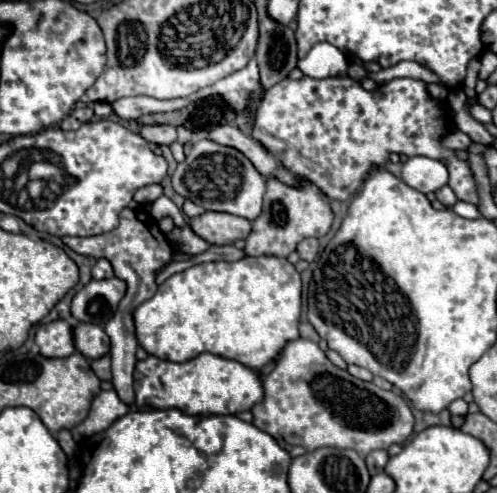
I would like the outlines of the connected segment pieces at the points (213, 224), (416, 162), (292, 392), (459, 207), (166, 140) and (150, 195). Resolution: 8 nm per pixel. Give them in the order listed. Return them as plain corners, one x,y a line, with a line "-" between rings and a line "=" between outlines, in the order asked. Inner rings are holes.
207,211
191,219
189,225
193,225
193,231
199,237
215,245
225,245
237,239
245,239
251,229
251,221
243,217
235,217
231,213
215,213
215,211
=
415,155
415,157
409,157
403,163
401,179
409,187
413,187
413,189
417,189
421,193
433,193
433,191
441,189
441,185
447,183
449,171
437,159
429,159
429,157
423,157
423,155
=
309,339
289,341
283,349
275,369
265,377
265,399
257,403
253,411
253,425
261,431
269,433
275,439
285,439
289,445
301,445
307,451
315,451
319,447
337,447
337,449
353,449
361,457
367,457
375,449
389,449
391,445
403,445
413,431
413,415
407,401
393,391
379,389
373,383
355,379
347,371
335,367
321,347
=
458,200
451,210
466,219
476,219
481,217
477,206
461,200
=
141,125
139,133
145,141
157,145
171,145
177,139
177,131
171,125
=
147,185
147,187
143,187
143,189
139,189
135,193
135,201
139,205
151,205
161,195
163,195
163,187
161,185

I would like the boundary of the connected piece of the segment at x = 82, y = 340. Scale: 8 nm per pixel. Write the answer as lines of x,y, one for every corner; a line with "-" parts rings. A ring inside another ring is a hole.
79,323
73,329
73,335
77,351
89,359
99,359
111,351
111,339
99,325

